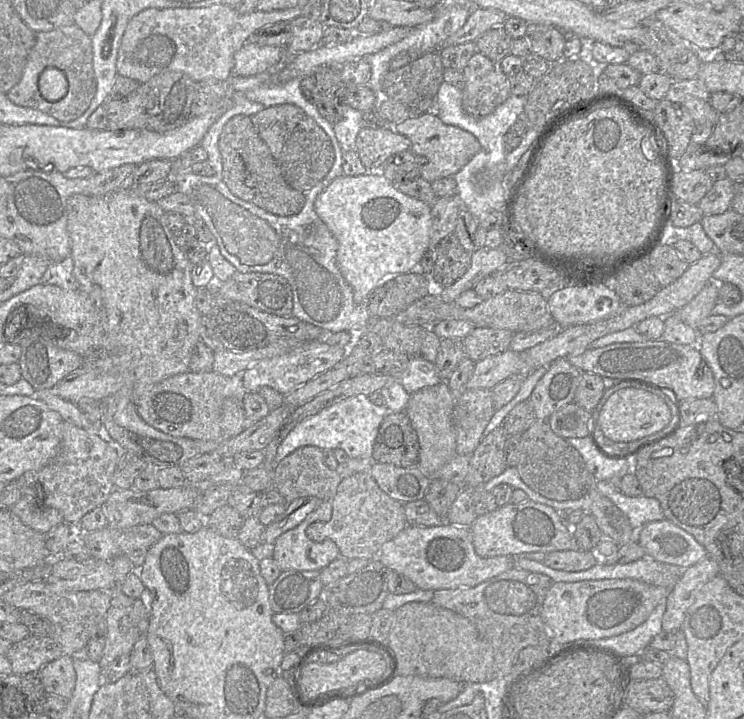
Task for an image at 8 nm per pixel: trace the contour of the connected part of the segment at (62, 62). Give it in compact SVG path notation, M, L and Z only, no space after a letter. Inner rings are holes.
M77 25L64 26L49 32L36 33L35 45L31 49L20 81L8 93L14 104L29 107L48 114L63 122L79 118L90 106L96 94L96 77L93 69L92 38ZM48 67L61 70L68 81L67 94L56 102L45 100L39 92L40 74Z

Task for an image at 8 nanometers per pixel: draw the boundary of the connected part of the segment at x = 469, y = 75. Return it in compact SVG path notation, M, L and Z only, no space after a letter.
M478 51L470 58L462 73L465 80L462 108L472 117L489 115L511 95L508 77L499 63Z

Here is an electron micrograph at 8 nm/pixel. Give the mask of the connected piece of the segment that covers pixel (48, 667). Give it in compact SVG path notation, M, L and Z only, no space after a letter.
M63 654L61 657L45 664L38 672L47 695L55 695L65 700L72 697L76 672L73 657Z

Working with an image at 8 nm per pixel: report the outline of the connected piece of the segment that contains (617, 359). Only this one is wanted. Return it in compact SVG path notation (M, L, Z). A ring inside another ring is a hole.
M663 339L644 342L613 343L567 358L581 372L602 378L639 378L671 388L679 402L683 400L712 398L715 380L710 367L704 361L697 345L671 343Z

